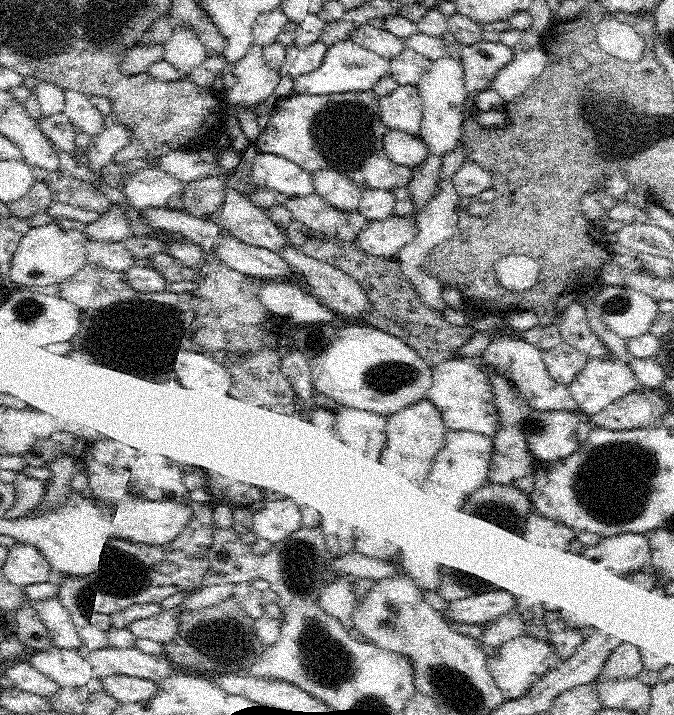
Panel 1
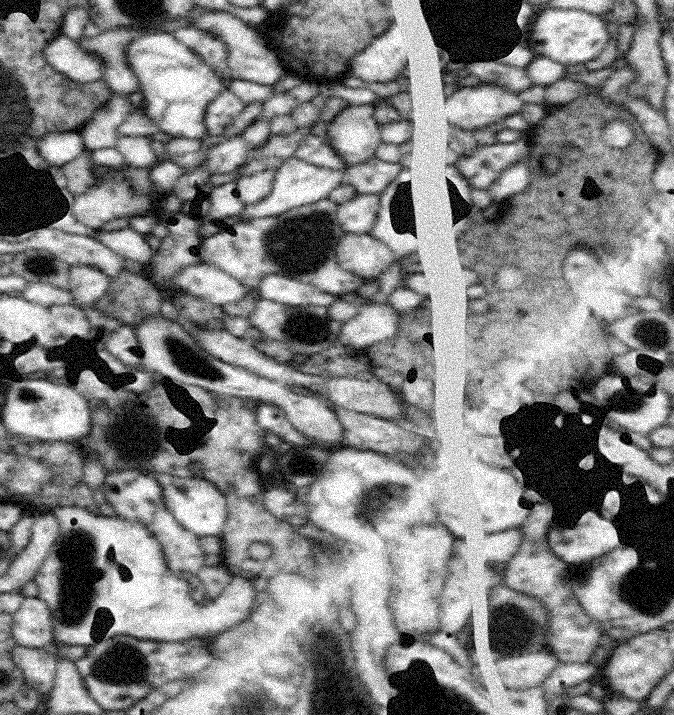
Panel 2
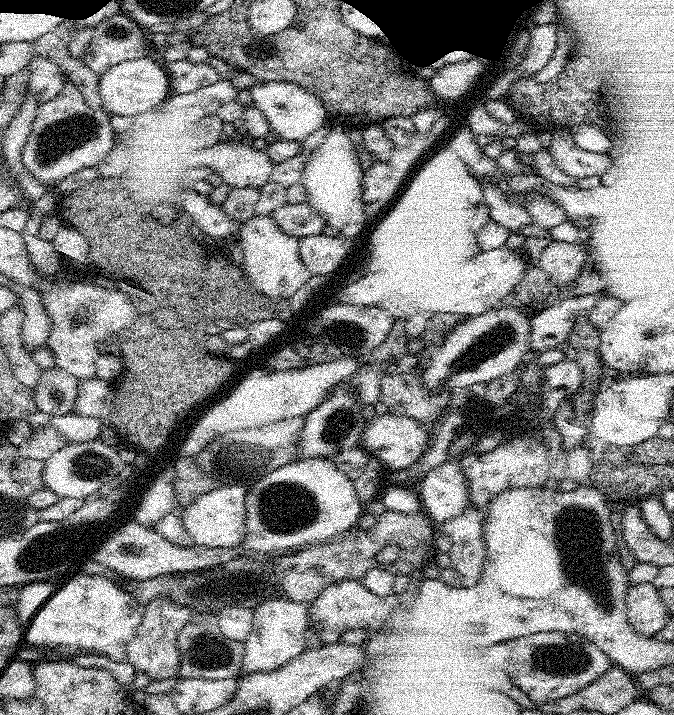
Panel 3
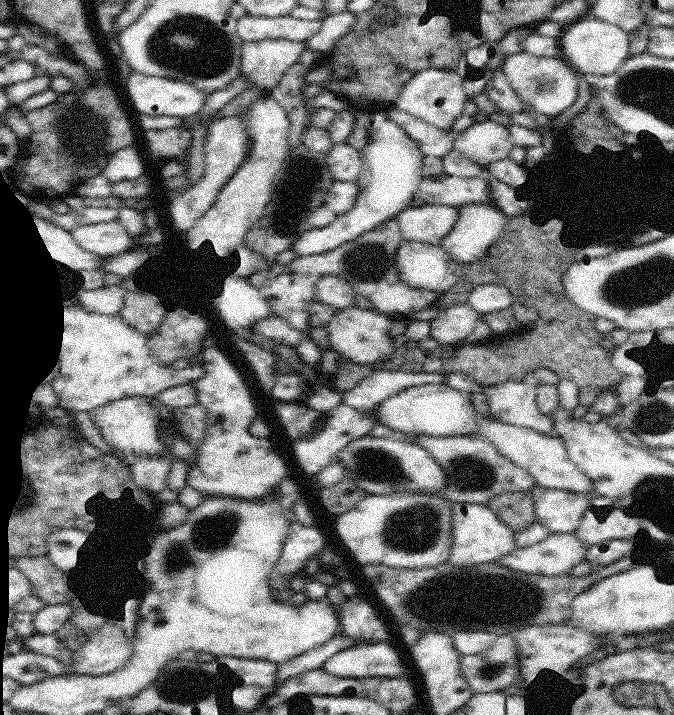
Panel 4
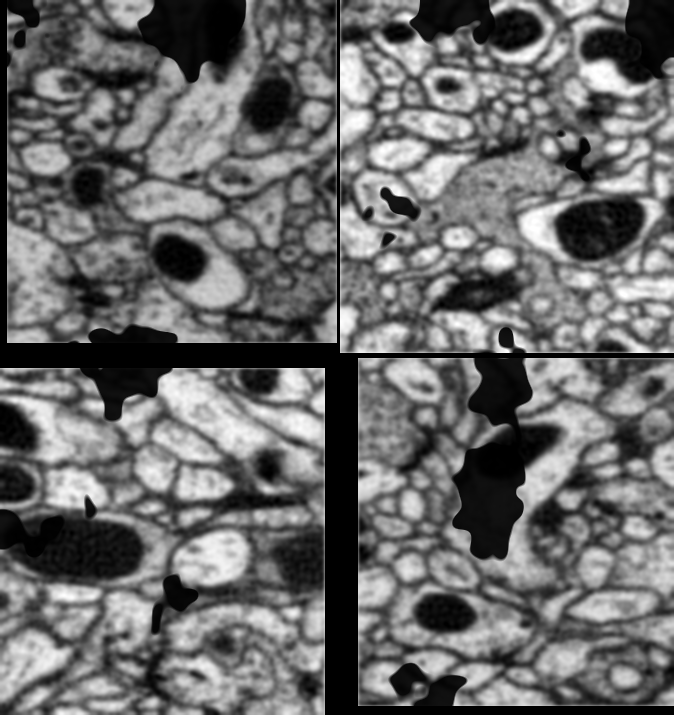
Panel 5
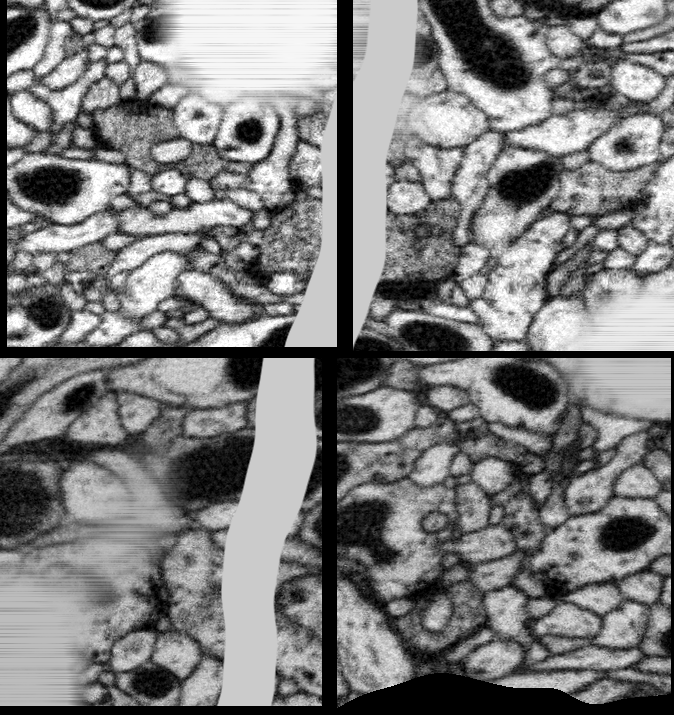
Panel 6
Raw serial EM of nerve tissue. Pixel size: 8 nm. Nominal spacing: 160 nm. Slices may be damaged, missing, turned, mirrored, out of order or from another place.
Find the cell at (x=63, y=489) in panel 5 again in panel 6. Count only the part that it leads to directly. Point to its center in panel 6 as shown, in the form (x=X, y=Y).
(x=204, y=422)

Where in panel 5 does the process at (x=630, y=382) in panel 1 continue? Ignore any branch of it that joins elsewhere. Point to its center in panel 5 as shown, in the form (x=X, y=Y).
(x=195, y=484)

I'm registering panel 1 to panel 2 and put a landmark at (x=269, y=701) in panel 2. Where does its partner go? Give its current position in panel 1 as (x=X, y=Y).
(x=250, y=633)

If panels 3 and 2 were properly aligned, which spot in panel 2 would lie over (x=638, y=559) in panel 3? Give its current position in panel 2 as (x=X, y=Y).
(x=28, y=575)

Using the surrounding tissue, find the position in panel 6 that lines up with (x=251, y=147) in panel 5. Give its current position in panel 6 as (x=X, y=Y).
(x=432, y=93)

